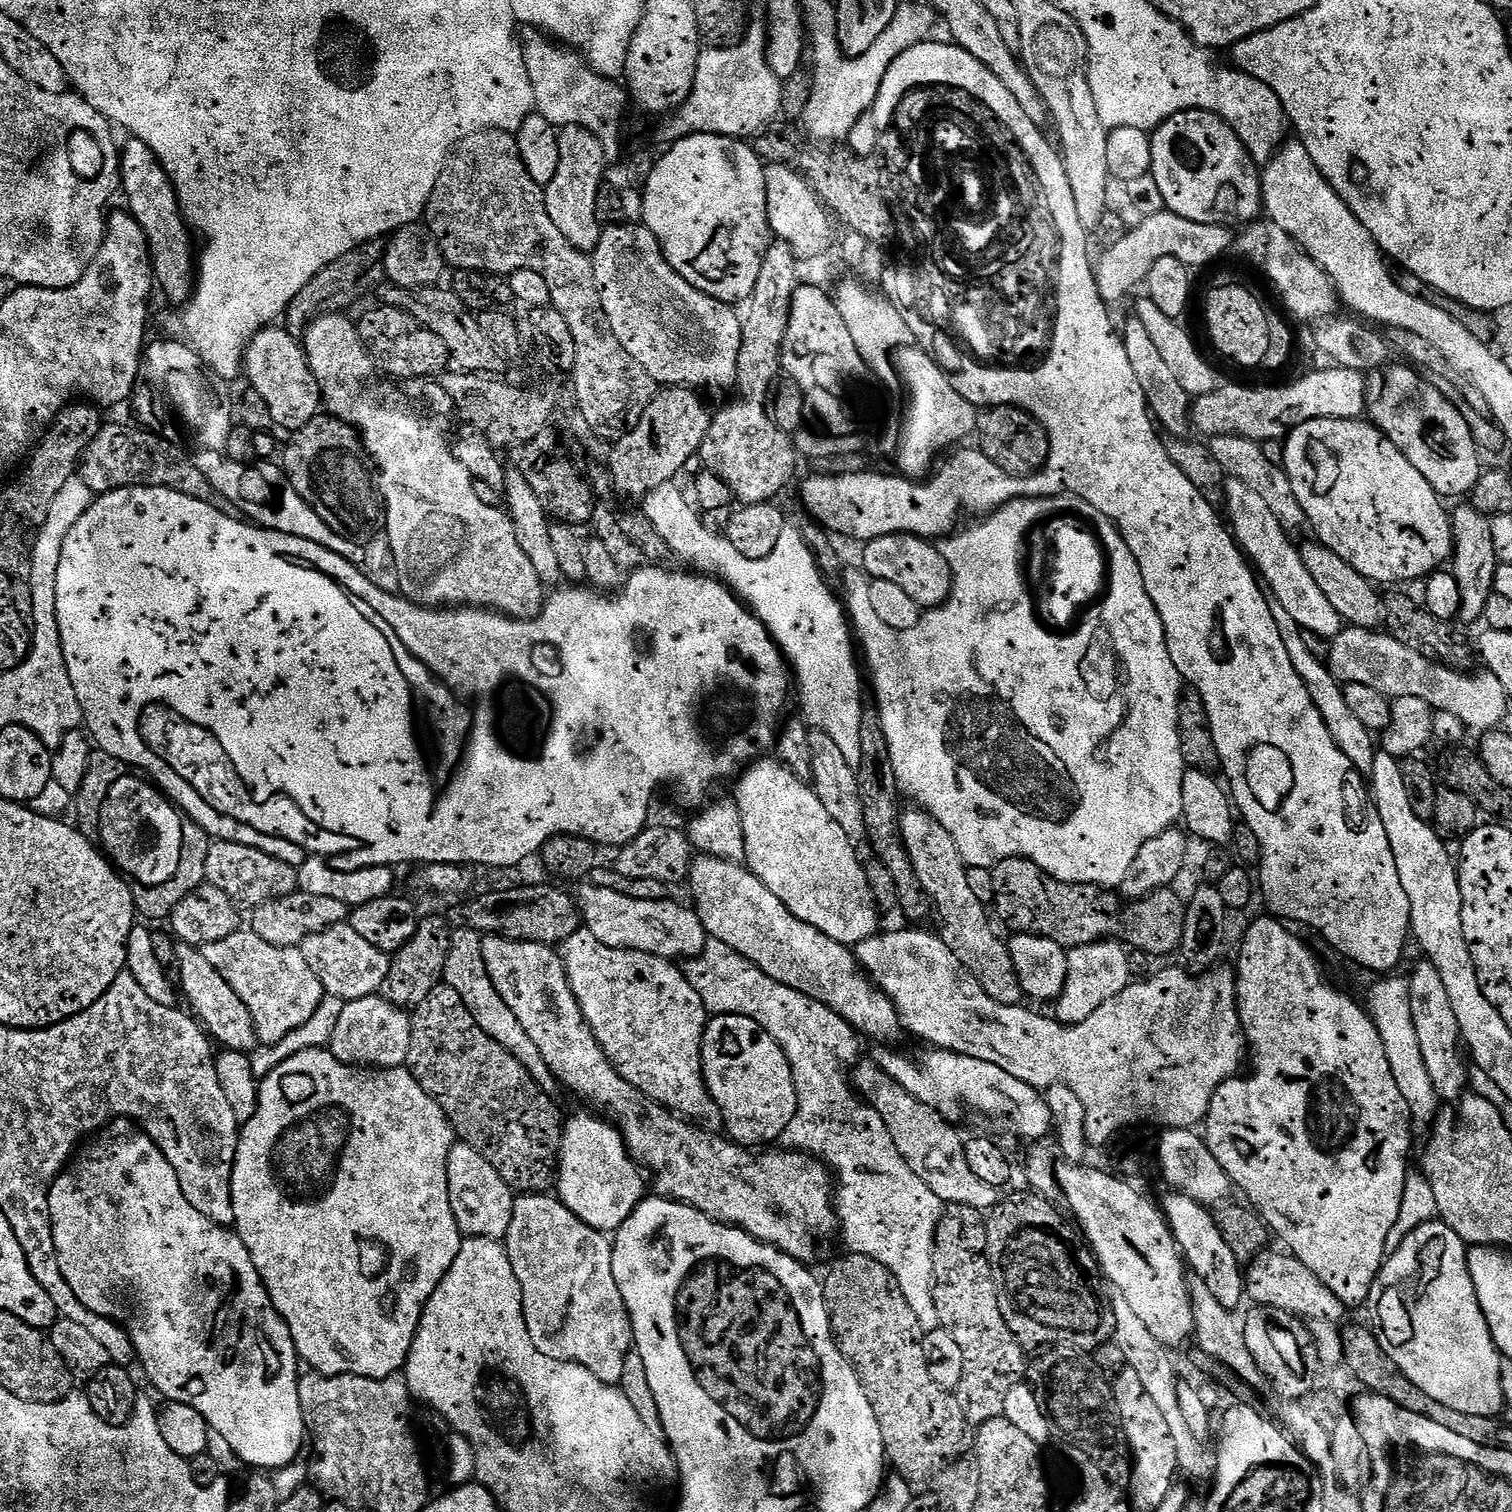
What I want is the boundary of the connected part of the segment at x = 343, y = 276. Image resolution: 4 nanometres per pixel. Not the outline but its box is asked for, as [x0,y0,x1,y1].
[286,239,386,337]

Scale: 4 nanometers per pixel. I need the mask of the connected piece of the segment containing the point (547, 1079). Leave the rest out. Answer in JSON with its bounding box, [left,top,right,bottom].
[443,928,562,1098]

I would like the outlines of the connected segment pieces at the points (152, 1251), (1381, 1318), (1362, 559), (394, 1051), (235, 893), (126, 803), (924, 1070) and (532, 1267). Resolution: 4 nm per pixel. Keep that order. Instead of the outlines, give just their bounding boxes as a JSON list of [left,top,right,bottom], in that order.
[[48,1119,306,1470],[1367,1219,1505,1416],[1283,419,1452,586],[328,995,411,1068],[204,839,300,910],[98,774,184,888],[874,1046,1053,1142],[506,1194,634,1385]]

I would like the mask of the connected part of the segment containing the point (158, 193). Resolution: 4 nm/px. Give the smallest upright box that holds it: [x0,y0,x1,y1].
[118,138,198,305]

